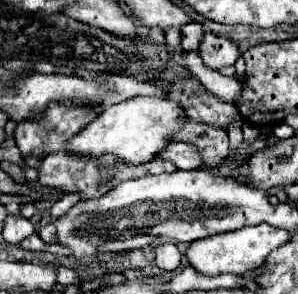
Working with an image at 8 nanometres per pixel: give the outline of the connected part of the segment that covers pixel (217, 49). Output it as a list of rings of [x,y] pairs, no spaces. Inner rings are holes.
[[[206,32],[204,44],[200,44],[200,58],[206,68],[218,70],[222,66],[232,66],[240,52],[230,46],[232,42],[226,42],[226,38],[216,38],[212,32]]]

